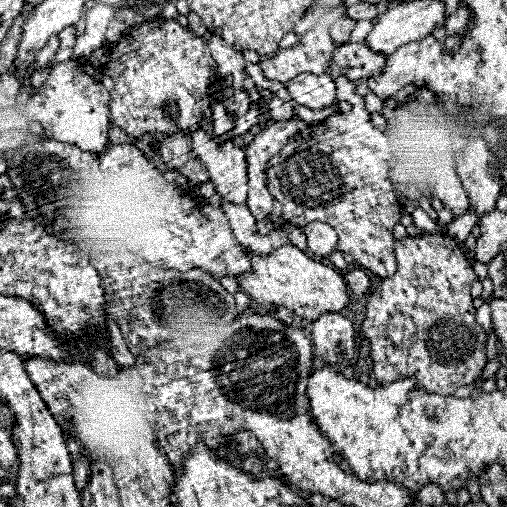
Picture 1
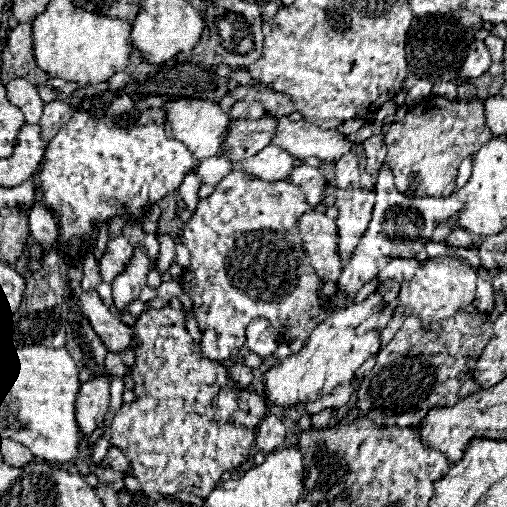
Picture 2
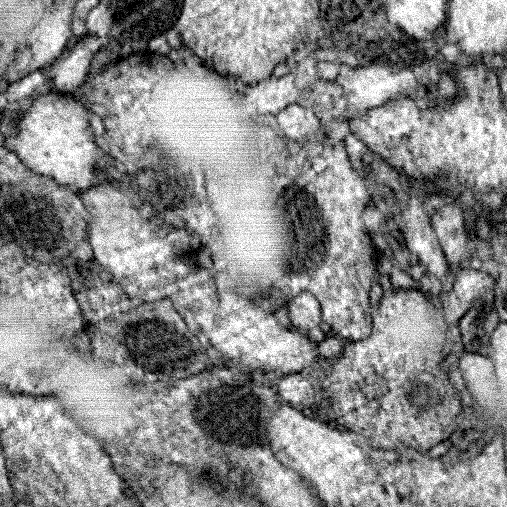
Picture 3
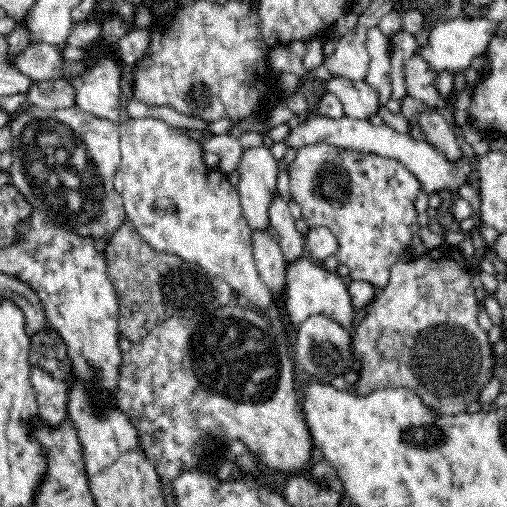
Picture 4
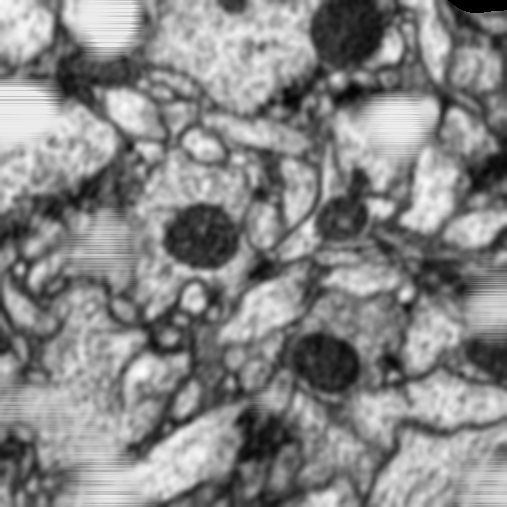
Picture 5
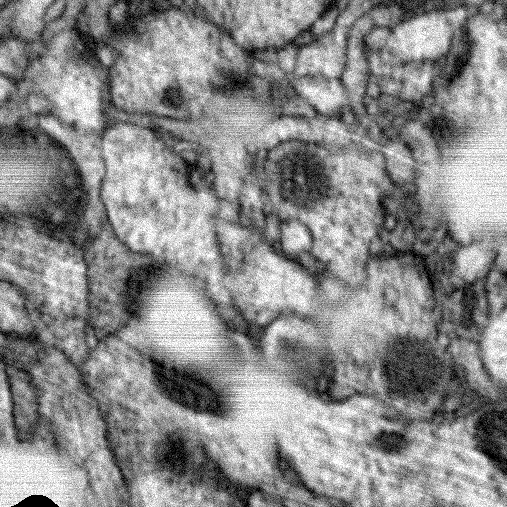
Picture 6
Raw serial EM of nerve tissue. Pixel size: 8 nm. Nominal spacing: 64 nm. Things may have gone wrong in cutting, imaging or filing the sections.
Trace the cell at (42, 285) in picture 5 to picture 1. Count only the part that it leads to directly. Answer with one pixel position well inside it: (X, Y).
(442, 178)

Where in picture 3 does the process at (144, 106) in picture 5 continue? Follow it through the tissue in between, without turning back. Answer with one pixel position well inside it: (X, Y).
(371, 86)

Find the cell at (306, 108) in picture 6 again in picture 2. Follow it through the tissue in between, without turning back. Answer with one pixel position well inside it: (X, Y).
(310, 178)

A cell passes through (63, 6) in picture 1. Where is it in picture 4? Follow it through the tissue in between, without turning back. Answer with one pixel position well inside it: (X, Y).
(48, 21)

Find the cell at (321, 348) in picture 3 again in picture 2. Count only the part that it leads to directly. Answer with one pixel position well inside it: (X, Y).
(241, 375)

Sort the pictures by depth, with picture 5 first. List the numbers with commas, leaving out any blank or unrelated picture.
5, 2, 3, 1, 6, 4

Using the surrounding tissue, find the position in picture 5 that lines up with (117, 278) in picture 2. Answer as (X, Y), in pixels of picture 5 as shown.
(35, 256)

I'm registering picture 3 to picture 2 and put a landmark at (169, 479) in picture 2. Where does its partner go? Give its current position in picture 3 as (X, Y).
(405, 441)

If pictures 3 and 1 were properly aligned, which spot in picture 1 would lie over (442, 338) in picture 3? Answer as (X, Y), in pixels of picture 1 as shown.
(469, 283)

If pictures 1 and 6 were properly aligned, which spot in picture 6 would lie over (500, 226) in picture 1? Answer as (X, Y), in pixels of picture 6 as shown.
(469, 258)

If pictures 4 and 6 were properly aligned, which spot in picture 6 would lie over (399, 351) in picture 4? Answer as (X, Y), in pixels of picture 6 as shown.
(370, 358)

